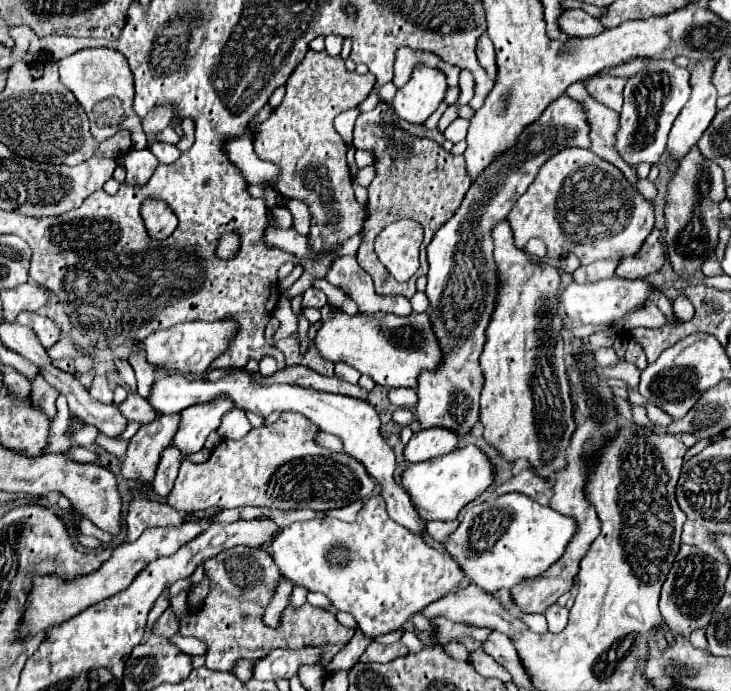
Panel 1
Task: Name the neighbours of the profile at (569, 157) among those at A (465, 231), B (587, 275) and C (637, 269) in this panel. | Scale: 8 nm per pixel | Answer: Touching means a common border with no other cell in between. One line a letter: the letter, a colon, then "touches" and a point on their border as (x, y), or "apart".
A: touches (538, 172)
B: touches (601, 259)
C: touches (640, 247)

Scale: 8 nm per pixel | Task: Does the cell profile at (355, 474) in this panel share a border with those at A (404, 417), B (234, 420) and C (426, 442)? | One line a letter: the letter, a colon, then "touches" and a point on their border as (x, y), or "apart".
A: apart
B: touches (236, 438)
C: apart

